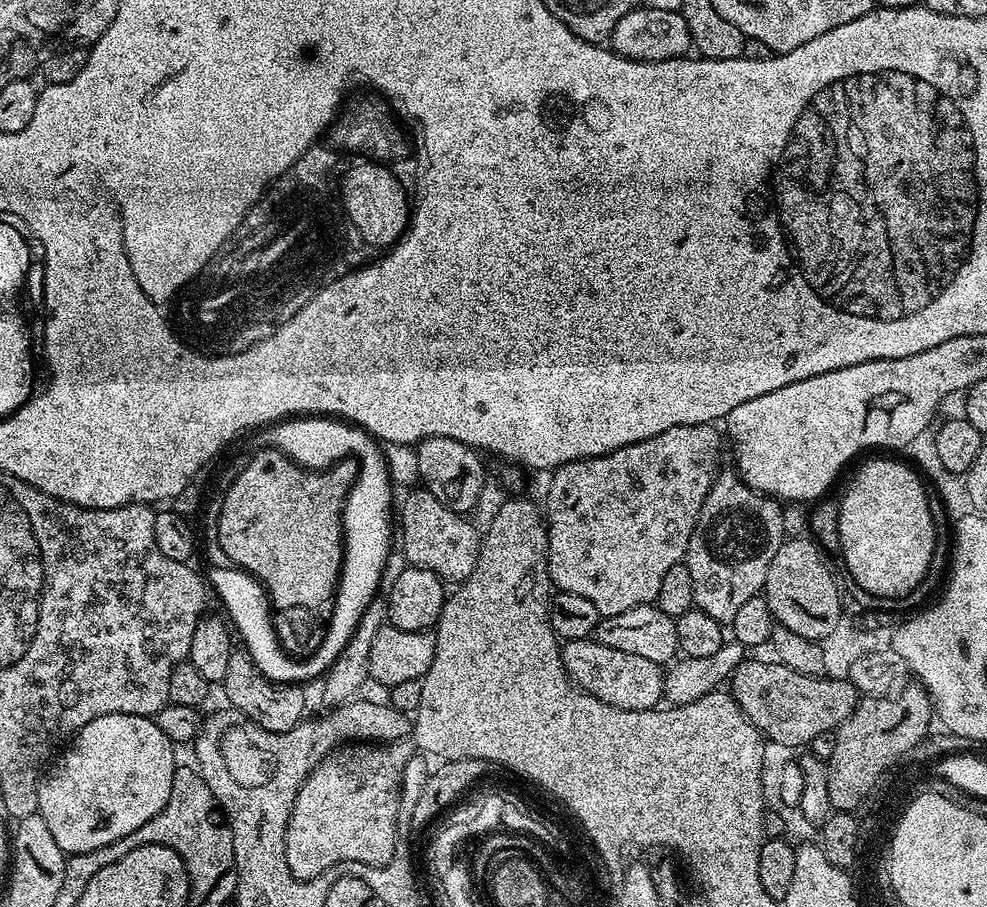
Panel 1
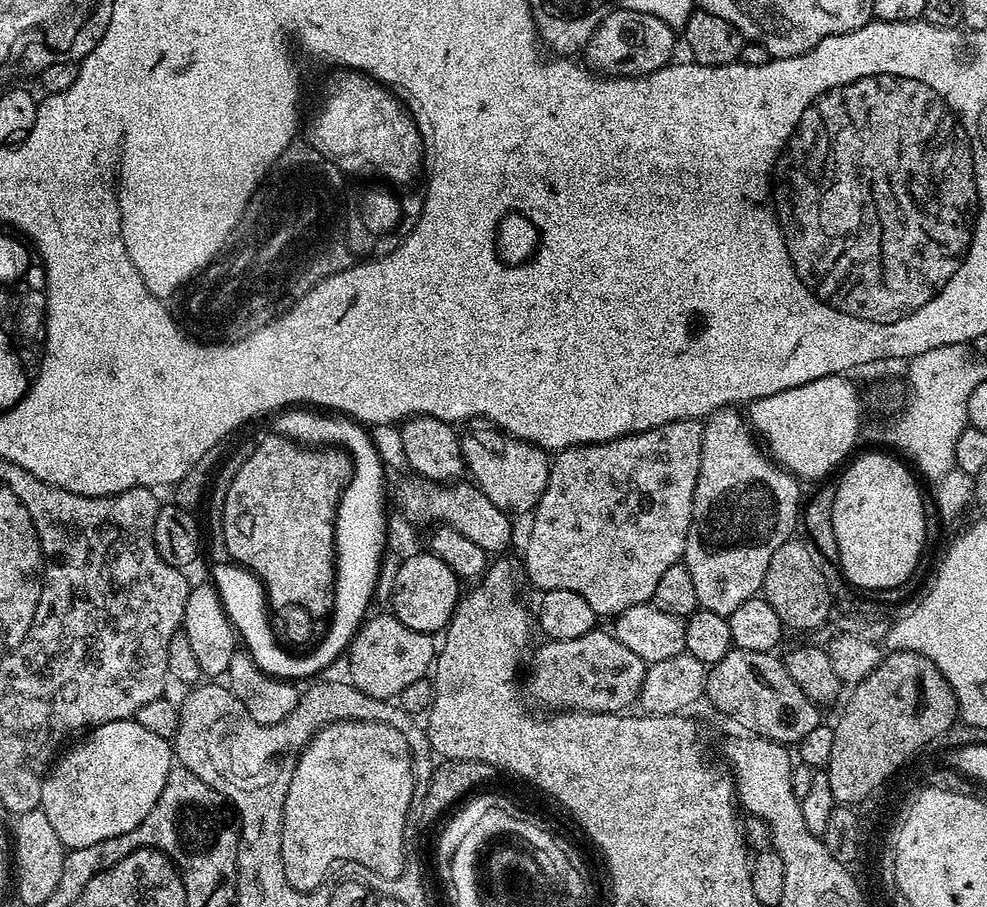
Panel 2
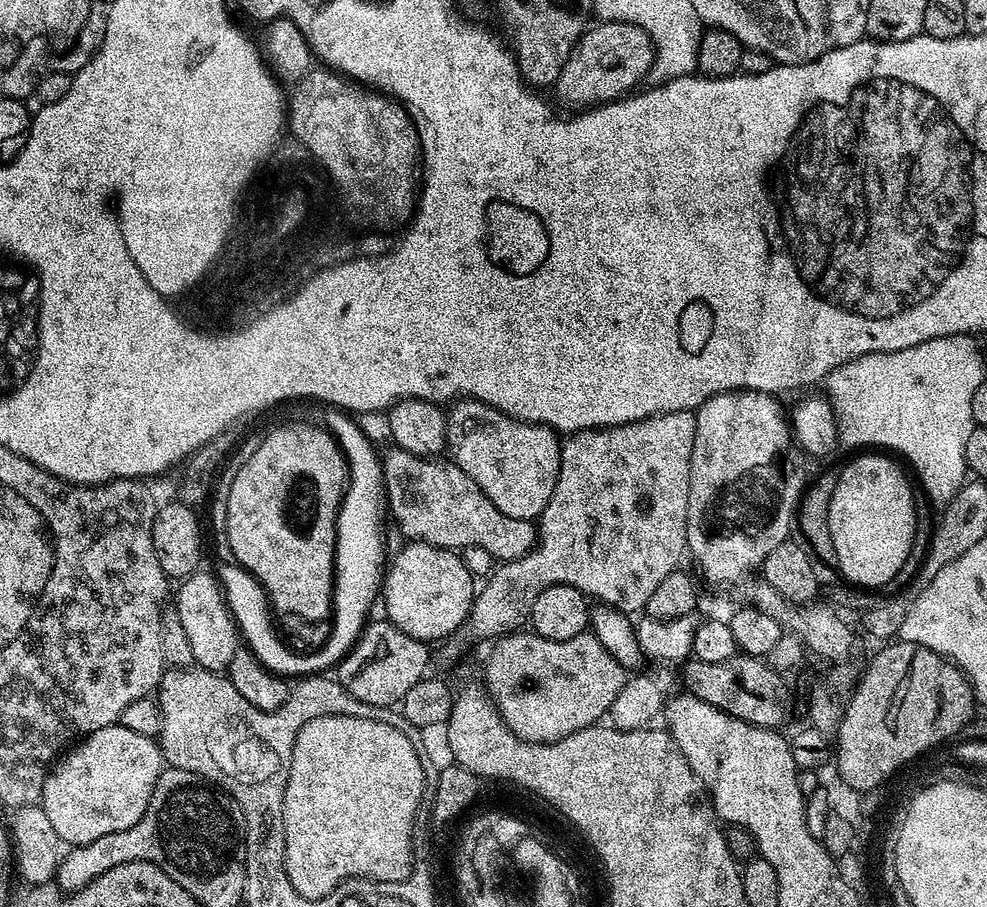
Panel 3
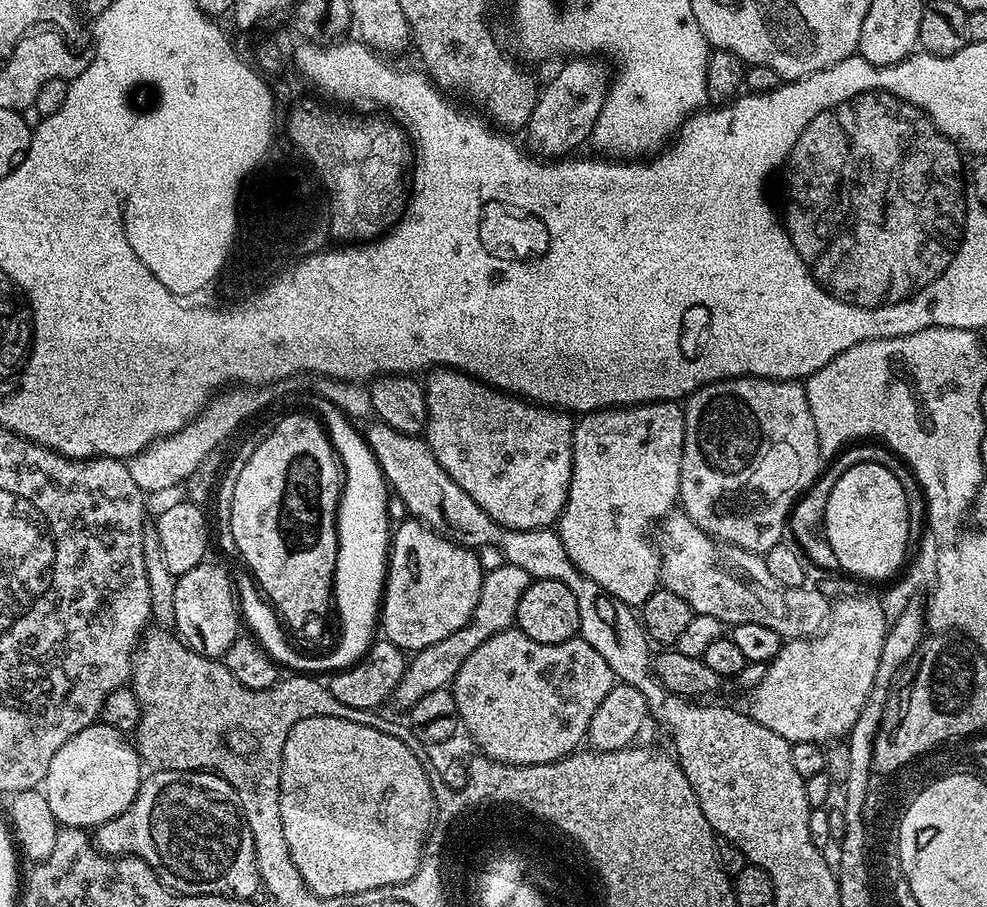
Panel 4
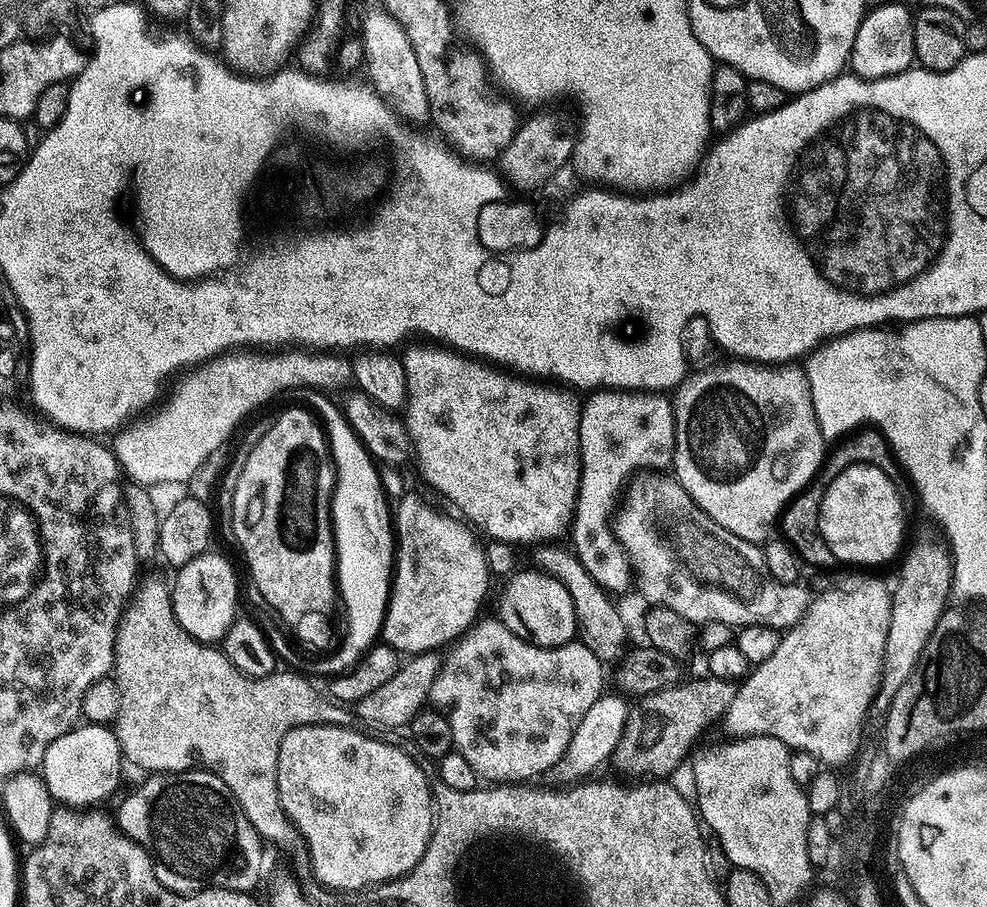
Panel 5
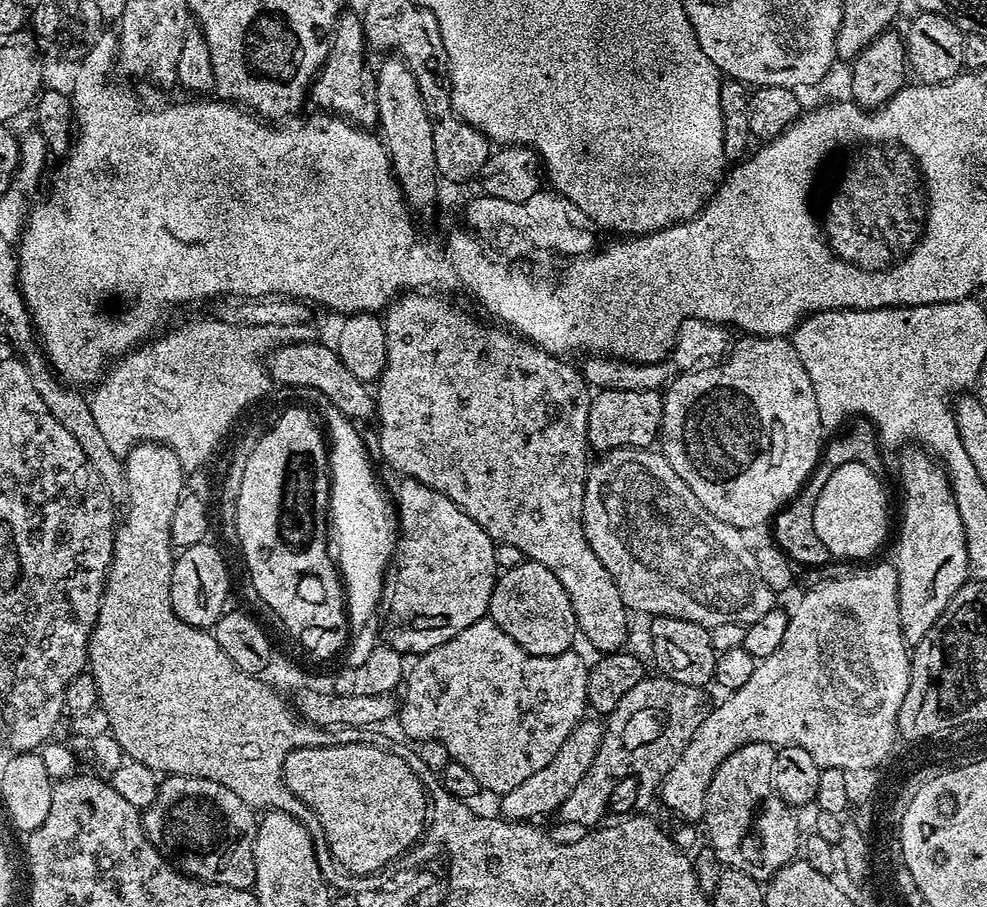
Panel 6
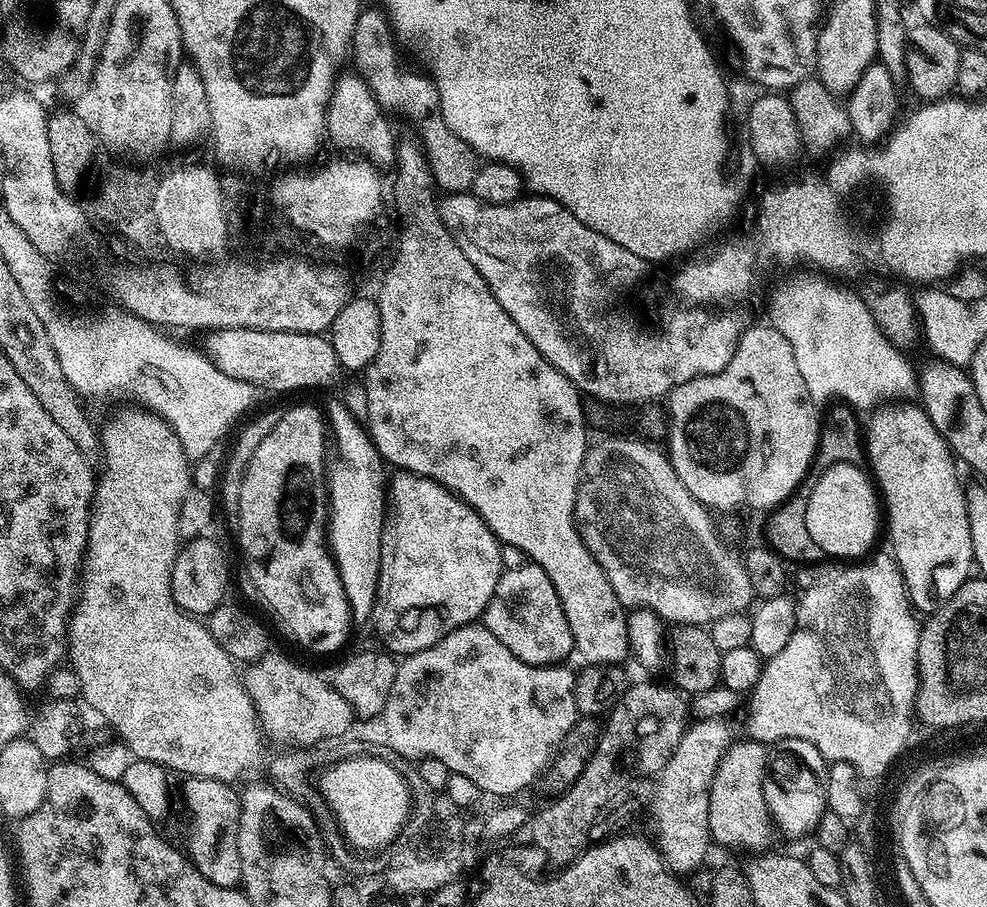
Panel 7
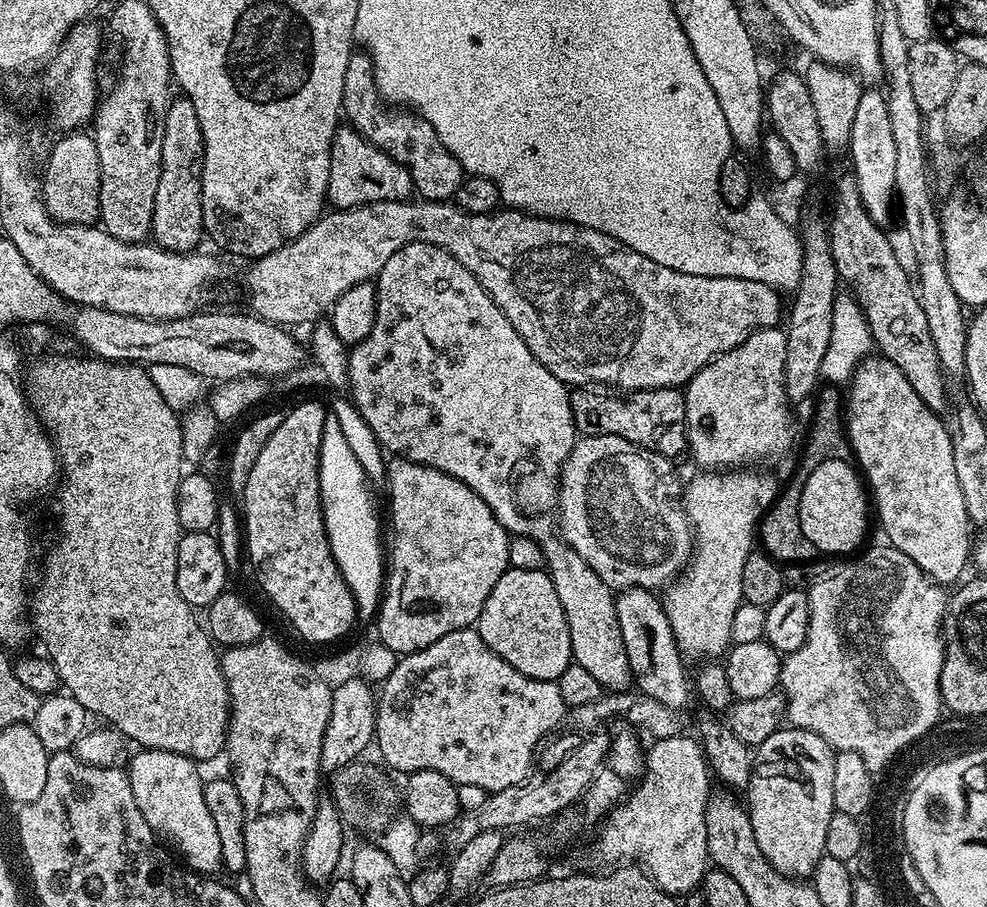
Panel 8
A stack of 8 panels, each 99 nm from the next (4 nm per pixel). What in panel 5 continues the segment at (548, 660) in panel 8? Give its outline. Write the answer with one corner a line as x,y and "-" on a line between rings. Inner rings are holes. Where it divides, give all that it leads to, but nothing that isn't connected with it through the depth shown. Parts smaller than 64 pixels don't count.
517,570
507,577
504,589
500,592
500,612
498,619
518,638
543,648
557,648
563,644
571,644
577,639
576,615
574,602
570,598
570,590
562,586
556,576
543,570
523,572

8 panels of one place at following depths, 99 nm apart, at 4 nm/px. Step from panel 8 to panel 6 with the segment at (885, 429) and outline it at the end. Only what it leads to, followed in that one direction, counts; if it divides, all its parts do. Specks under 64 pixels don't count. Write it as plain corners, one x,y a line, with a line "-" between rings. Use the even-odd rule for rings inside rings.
912,446
900,464
900,488
904,491
904,509
900,512
900,537
896,540
896,573
898,574
898,606
900,607
900,625
904,638
914,646
928,636
930,626
946,610
950,598
969,579
968,543
962,526
962,514
958,514
956,499
952,493
952,481
948,473
938,463
935,455
929,454
923,447

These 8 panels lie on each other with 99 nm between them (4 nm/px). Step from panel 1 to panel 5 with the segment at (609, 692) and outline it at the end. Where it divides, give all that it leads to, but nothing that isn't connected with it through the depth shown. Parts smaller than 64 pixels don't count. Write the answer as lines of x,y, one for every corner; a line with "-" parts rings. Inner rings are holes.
477,619
476,623
447,649
447,652
449,651
448,657
446,655
443,657
438,674
434,678
434,686
430,690
428,698
439,711
448,717
455,751
460,752
462,758
466,758
466,762
470,762
470,766
474,766
477,777
481,781
495,782
500,786
516,786
521,782
535,781
532,779
535,776
542,775
543,772
544,775
551,773
552,767
559,762
562,754
566,754
566,746
570,746
570,738
574,734
574,730
578,730
578,722
582,722
582,717
585,716
586,710
590,710
590,706
594,706
594,702
598,702
598,698
605,695
605,665
596,657
594,650
590,650
585,644
573,642
571,644
563,644
557,648
534,646
530,642
518,638
518,634
514,634
509,630
500,619
484,619

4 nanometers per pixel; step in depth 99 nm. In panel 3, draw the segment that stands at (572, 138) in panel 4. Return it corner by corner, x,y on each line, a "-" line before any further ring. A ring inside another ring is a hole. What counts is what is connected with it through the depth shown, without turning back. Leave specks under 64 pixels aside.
624,20
593,23
574,46
570,58
566,58
554,93
568,110
587,110
597,104
609,104
611,100
629,95
637,87
635,84
651,73
655,57
656,47
642,26

